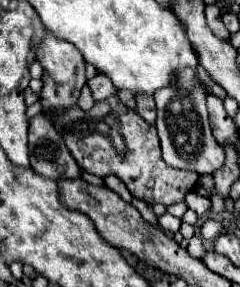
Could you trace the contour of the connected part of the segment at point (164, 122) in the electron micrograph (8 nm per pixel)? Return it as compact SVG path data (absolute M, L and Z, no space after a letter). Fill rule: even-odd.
M188 69L180 75L180 79L154 93L158 119L156 129L162 145L162 159L176 169L196 171L198 175L212 175L224 165L224 149L216 143L210 125L208 125L208 111L206 111L206 93L200 87L194 87L194 73Z

